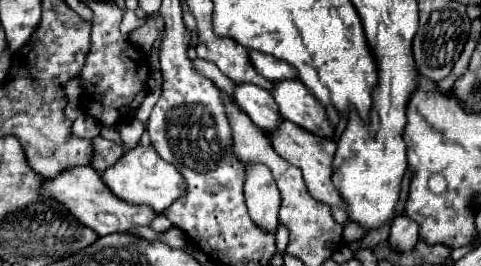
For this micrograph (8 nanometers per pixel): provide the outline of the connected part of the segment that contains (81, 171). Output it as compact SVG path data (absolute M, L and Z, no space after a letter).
M91 166L71 168L61 172L53 180L45 180L43 192L51 194L51 198L63 204L79 222L95 230L99 236L107 236L113 232L129 232L137 226L149 226L157 216L157 212L151 210L151 206L129 204L129 202L123 202L121 198L115 198L115 194L111 194L111 190L103 186L103 182L99 180L99 174Z

